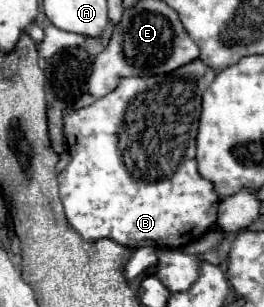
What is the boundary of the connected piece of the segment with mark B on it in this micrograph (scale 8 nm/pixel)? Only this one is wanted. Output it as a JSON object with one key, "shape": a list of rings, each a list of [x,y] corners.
{"shape":[[[197,58],[187,62],[187,66],[181,66],[179,70],[173,70],[171,74],[159,74],[159,76],[147,76],[147,78],[123,78],[123,82],[119,82],[119,86],[111,94],[97,98],[91,106],[85,106],[65,116],[65,138],[67,138],[67,150],[71,154],[71,162],[59,174],[59,194],[61,194],[61,202],[69,224],[81,234],[83,240],[111,238],[127,248],[139,248],[143,244],[181,248],[201,238],[209,230],[209,226],[215,224],[217,204],[221,198],[213,192],[213,186],[199,176],[197,160],[195,160],[195,138],[197,138],[197,126],[201,116],[201,98],[203,98],[203,92],[209,88],[209,84],[215,80],[215,76],[217,76],[217,70],[213,70],[203,60]]]}

